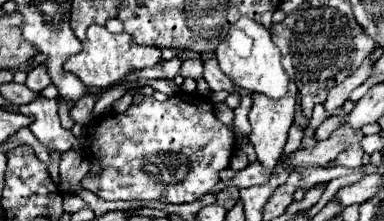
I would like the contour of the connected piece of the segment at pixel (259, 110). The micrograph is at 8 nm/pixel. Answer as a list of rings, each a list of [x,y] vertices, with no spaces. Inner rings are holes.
[[[290,84],[288,94],[280,100],[254,96],[254,104],[248,114],[248,120],[252,124],[252,132],[248,138],[254,144],[258,162],[266,170],[272,170],[276,166],[276,160],[280,158],[280,152],[284,152],[288,128],[294,122],[296,92],[296,86]]]

